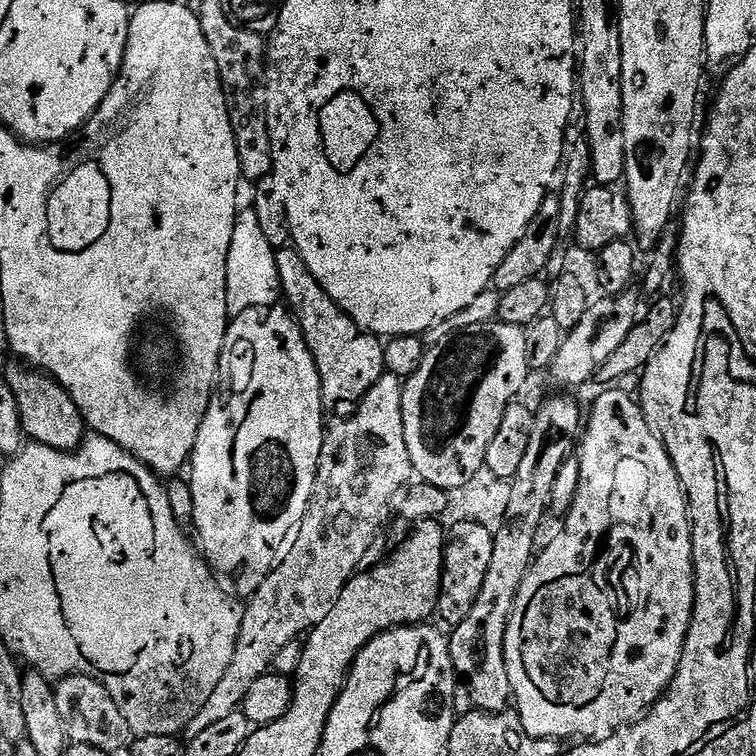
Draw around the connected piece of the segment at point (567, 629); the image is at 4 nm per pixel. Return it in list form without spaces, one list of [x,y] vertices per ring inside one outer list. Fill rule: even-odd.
[[[612,390],[602,391],[604,393],[602,393],[601,396],[598,397],[597,400],[592,404],[592,413],[590,413],[589,416],[587,413],[586,416],[586,427],[583,429],[582,439],[578,444],[578,459],[580,461],[580,481],[578,482],[578,494],[574,498],[572,509],[568,512],[567,516],[563,517],[562,524],[564,524],[564,529],[562,529],[561,532],[558,533],[557,536],[554,537],[553,540],[545,546],[544,553],[542,553],[542,548],[542,551],[539,553],[539,555],[533,559],[532,566],[525,574],[522,586],[516,595],[516,601],[512,607],[512,617],[508,619],[508,629],[506,630],[506,638],[504,639],[504,657],[506,658],[506,674],[510,678],[510,686],[512,687],[514,711],[522,722],[525,734],[527,734],[529,738],[536,742],[540,742],[539,740],[564,740],[567,738],[567,736],[577,736],[575,739],[580,742],[595,742],[597,740],[605,740],[606,738],[610,738],[614,733],[617,732],[617,730],[619,730],[619,728],[627,728],[635,724],[636,721],[639,720],[640,717],[643,716],[644,713],[647,712],[648,709],[651,708],[652,705],[655,704],[656,701],[659,700],[660,697],[668,691],[668,683],[673,679],[673,677],[676,676],[676,670],[680,665],[680,659],[684,653],[684,643],[688,637],[688,627],[692,625],[692,603],[696,601],[696,576],[694,574],[694,562],[692,561],[692,521],[688,514],[688,497],[685,496],[684,488],[680,485],[680,479],[678,478],[678,474],[672,465],[672,459],[670,459],[668,456],[668,452],[664,448],[663,442],[660,441],[660,437],[657,436],[656,433],[652,431],[652,428],[648,425],[648,420],[644,416],[644,412],[640,408],[639,403],[637,403],[633,397],[631,400],[631,398],[628,397],[624,392],[608,391]],[[624,516],[628,516],[628,518],[626,518],[626,522],[630,522],[630,524],[638,526],[640,530],[648,530],[648,532],[640,532],[644,538],[660,538],[660,542],[662,542],[662,552],[660,552],[660,556],[662,556],[662,570],[660,570],[660,576],[658,576],[658,578],[664,578],[664,594],[662,594],[662,596],[658,596],[658,604],[648,604],[648,602],[650,602],[650,586],[656,586],[656,584],[654,584],[656,580],[652,580],[652,578],[646,578],[646,582],[638,582],[638,580],[636,580],[636,582],[634,582],[636,586],[632,586],[632,582],[628,582],[628,584],[624,586]],[[624,594],[626,594],[626,600],[628,600],[628,602],[632,602],[632,606],[636,608],[636,616],[632,616],[632,618],[630,618],[630,620],[626,620],[626,622],[624,622]]]

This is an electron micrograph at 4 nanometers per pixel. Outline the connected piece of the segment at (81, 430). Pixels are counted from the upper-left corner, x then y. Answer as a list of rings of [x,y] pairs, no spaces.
[[[20,362],[6,368],[10,390],[18,402],[20,421],[29,441],[48,446],[59,452],[74,452],[86,439],[86,425],[78,406],[58,381],[40,370],[33,370]]]

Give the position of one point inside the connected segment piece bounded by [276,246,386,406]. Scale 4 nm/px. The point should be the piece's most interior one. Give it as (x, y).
(349, 360)

